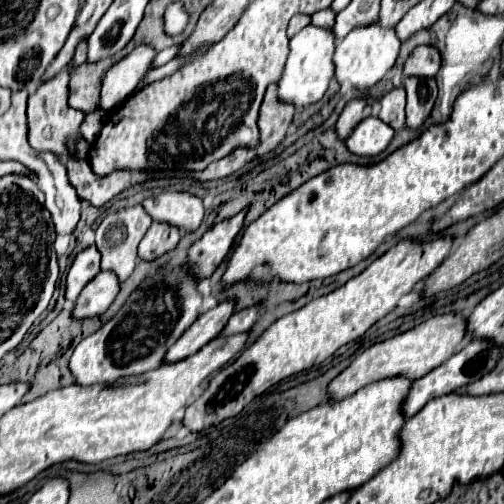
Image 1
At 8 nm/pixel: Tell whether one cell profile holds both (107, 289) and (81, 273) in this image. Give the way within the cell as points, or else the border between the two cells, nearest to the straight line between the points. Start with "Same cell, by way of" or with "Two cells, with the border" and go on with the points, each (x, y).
Two cells, with the border (71, 306), (77, 301), (82, 289), (101, 270)

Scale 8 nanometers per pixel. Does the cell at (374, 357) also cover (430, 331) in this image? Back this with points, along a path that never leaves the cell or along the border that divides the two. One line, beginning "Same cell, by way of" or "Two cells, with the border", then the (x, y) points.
Same cell, by way of (401, 341)

